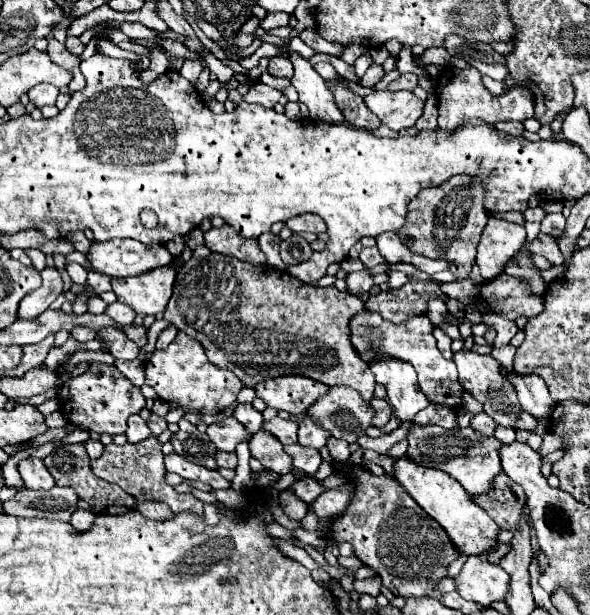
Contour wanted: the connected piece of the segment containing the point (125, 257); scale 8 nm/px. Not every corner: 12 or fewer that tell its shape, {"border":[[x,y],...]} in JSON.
{"border":[[115,238],[93,244],[95,272],[139,276],[169,266],[165,246]]}

